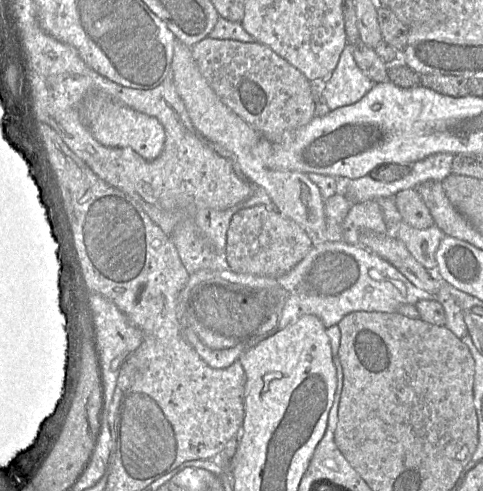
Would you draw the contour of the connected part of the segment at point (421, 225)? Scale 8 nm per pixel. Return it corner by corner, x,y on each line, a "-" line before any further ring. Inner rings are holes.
416,188
404,189
395,195
395,203
403,221
417,229
426,229
435,224
430,210

